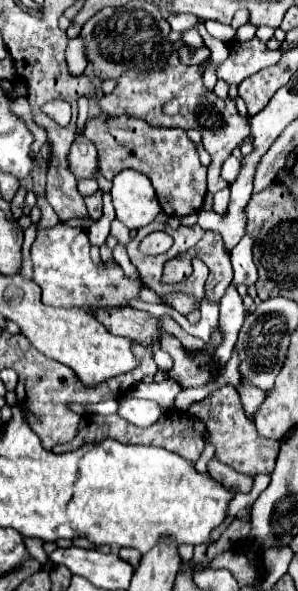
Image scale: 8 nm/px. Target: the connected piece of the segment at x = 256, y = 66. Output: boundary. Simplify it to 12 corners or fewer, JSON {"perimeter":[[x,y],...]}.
{"perimeter":[[256,37],[234,43],[218,77],[240,83],[276,65],[282,51],[270,51]]}

